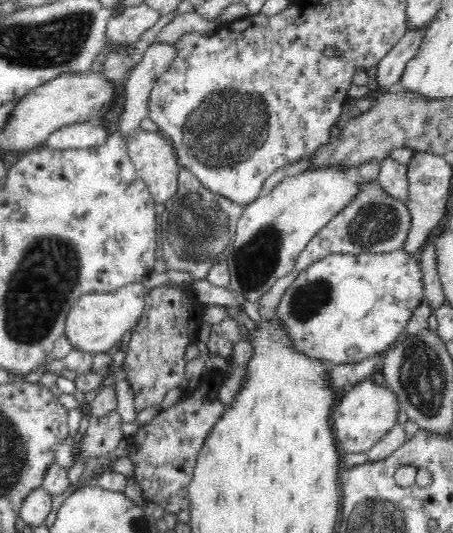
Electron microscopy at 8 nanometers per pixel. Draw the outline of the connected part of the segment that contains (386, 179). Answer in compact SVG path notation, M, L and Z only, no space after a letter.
M390 156L380 162L380 170L375 180L379 187L397 201L407 204L408 201L408 177L407 166L397 163Z

